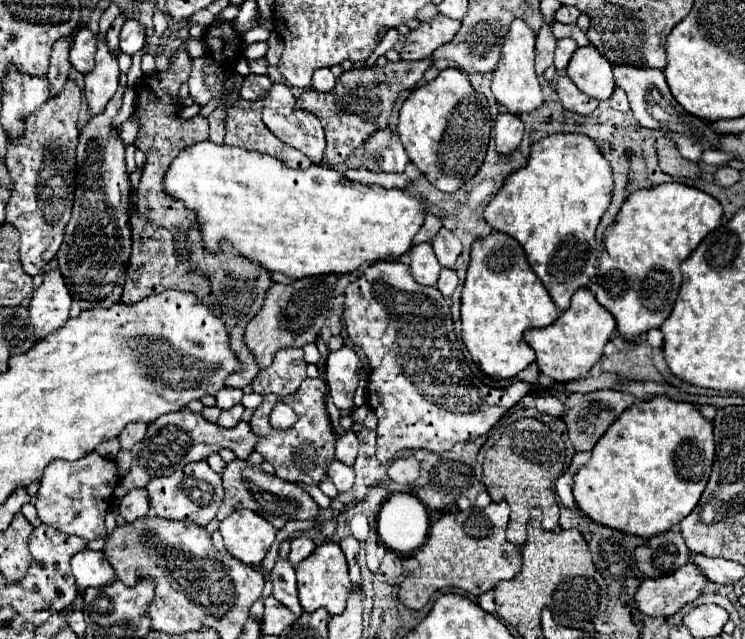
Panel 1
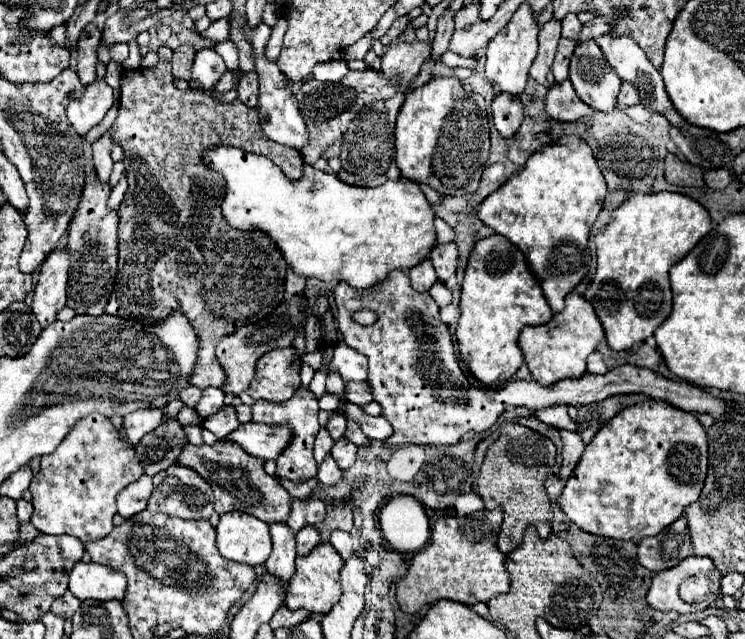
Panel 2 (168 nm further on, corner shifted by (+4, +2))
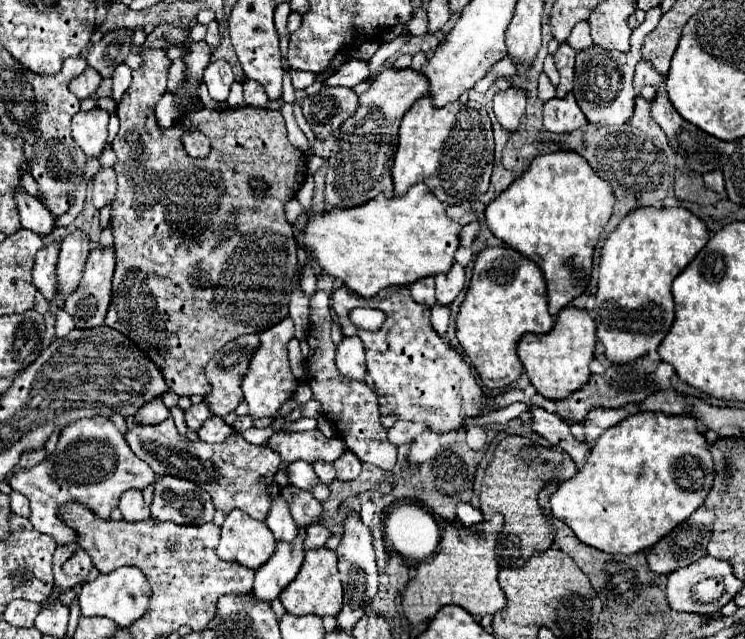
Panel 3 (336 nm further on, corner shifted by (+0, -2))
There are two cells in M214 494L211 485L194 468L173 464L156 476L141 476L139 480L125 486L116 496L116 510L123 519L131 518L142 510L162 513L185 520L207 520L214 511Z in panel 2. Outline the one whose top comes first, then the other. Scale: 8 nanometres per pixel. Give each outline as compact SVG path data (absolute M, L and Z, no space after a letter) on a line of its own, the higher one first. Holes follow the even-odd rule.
M173 464L152 477L152 493L146 510L185 520L207 520L214 511L214 494L211 485L194 468Z
M143 475L139 480L125 486L116 496L116 510L123 519L139 514L148 506L152 493L152 477Z

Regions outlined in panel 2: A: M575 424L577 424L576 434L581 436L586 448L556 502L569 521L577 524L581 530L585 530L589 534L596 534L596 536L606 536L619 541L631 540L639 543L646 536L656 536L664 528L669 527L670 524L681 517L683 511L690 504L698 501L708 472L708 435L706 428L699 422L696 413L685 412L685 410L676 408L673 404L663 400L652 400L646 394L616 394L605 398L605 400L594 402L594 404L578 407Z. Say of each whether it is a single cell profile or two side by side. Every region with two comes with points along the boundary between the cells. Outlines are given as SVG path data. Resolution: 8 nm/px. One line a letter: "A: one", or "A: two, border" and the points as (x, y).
A: two, border (648, 398), (621, 409), (596, 432), (588, 442), (588, 445)

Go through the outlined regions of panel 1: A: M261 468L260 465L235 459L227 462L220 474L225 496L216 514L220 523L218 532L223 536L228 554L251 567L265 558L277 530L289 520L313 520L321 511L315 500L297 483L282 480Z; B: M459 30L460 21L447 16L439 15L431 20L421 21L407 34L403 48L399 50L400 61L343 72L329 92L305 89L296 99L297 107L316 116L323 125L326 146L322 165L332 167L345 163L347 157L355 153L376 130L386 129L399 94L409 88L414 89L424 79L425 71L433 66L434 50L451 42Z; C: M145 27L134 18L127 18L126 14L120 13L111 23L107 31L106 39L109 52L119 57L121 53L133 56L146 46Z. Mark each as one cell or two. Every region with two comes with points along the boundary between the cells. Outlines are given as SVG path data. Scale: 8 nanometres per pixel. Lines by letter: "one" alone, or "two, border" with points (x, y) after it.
A: two, border (220, 523), (233, 511), (245, 508), (259, 513), (277, 529)
B: two, border (432, 55), (421, 59), (400, 61)
C: two, border (127, 18), (118, 33), (119, 41), (117, 44), (122, 52)

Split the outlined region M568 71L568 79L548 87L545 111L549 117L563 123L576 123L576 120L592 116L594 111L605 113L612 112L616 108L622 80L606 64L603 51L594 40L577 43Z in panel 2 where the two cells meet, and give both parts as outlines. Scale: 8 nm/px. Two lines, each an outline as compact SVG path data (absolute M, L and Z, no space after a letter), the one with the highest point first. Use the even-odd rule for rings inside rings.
M594 40L577 43L568 71L568 80L585 105L603 113L616 108L622 80L606 64L603 51Z
M568 79L548 87L545 111L549 117L563 123L576 123L576 120L594 114L594 108L585 105Z

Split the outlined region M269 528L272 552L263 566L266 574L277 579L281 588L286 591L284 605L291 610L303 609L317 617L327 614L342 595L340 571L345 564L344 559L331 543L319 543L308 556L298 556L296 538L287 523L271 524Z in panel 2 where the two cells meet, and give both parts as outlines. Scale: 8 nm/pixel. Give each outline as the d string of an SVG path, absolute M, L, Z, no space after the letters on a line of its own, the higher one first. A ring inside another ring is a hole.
M287 523L269 525L272 537L272 552L264 563L266 574L279 581L281 588L289 587L296 572L296 538Z
M319 543L308 556L298 556L295 576L291 579L289 587L284 589L284 605L291 610L303 609L317 617L327 614L341 598L340 571L344 564L344 559L331 543Z

